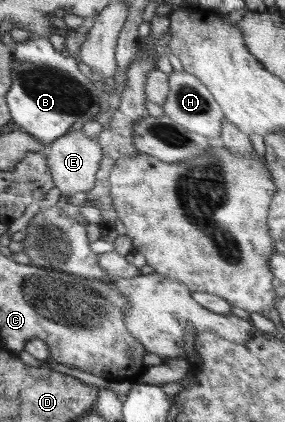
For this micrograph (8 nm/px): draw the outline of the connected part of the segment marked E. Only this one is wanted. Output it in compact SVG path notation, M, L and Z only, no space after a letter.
M81 130L54 139L47 145L45 156L55 187L62 195L69 198L77 192L89 192L95 186L96 171L99 169L103 154L97 140L87 138Z

